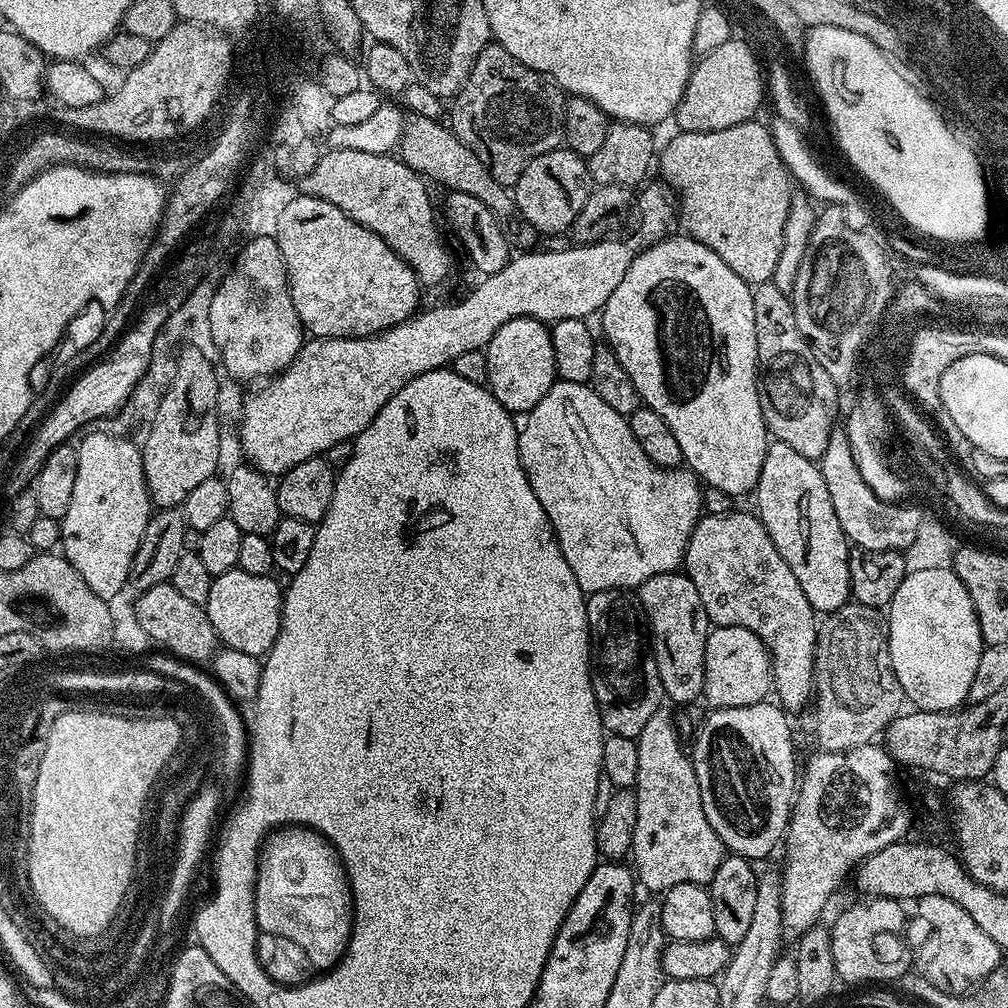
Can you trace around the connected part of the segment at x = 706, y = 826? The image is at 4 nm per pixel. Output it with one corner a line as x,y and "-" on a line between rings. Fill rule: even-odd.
661,706
661,708
654,714
650,714
646,726
642,726
642,730
640,731
639,736
636,737
635,742
638,746
638,778
636,779
636,786
634,789
636,793
636,801
638,802
638,822
634,822
634,842
632,843
632,850
630,853
630,860
634,865
635,879
639,881
639,883
641,880
641,882
652,891
649,892
652,894
663,894
667,892
668,889
678,886
679,884
711,885
714,874
718,870
718,866
724,861
726,849
724,844
718,838
718,834
714,834
714,826
710,826
710,821
706,819
706,810
702,810
702,794
698,790
698,778
694,774
692,757
682,747
680,739
678,738
676,718
673,709
668,706

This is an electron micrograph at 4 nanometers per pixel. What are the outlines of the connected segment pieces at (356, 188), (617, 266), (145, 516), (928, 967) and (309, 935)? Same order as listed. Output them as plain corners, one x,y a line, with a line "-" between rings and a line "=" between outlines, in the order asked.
332,148
325,151
314,170
299,180
303,195
318,196
338,206
352,220
378,233
412,267
425,289
436,288
452,272
452,256
440,241
436,212
428,197
429,185
395,155
369,154
362,150
=
605,238
596,244
569,246
561,252
547,250
524,250
521,256
513,255
502,270
484,276
481,284
465,300
452,304
449,308
432,308
429,312
417,311
412,319
404,320
398,326
387,328
379,336
363,336
357,340
326,340
312,338
305,343
294,358
294,362
283,372
261,383
257,392
252,392
240,408
240,448
245,452
252,467
259,468
270,478
279,478
298,462
327,454
330,446
338,442
352,440
406,386
415,376
426,374
435,368
451,365
458,354
466,350
487,349
490,338
519,316
531,316
545,322
555,322
566,318
579,320
591,317
591,312
599,313
605,302
614,294
618,282
626,274
637,254
638,245
632,240
611,240
=
91,432
78,444
78,478
74,478
70,510
66,510
63,520
60,521
60,542
62,555
68,559
70,566
74,566
74,570
78,570
78,574
82,574
82,582
86,582
86,586
90,586
96,596
110,598
121,595
129,583
131,564
143,540
148,520
153,516
154,505
148,495
148,479
140,457
141,445
124,436
=
921,896
915,901
916,913
909,915
906,920
906,940
911,943
914,949
914,964
917,969
923,971
926,977
930,978
931,983
937,985
941,991
947,993
964,994
973,986
976,986
980,979
986,979
990,974
992,965
998,967
1002,963
1002,950
990,934
982,931
982,926
970,918
970,914
958,902
950,898
941,896
=
287,825
265,837
256,870
255,902
263,928
297,941
318,964
335,965
342,957
352,930
352,893
340,855
323,833

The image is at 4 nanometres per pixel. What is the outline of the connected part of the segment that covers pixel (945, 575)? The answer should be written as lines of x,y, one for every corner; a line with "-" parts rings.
947,570
909,571
898,594
894,594
886,609
888,649
894,674
904,691
905,701
922,712
950,712
959,709
968,700
968,685
974,682
978,658
985,647
980,636
979,622
966,586
957,583

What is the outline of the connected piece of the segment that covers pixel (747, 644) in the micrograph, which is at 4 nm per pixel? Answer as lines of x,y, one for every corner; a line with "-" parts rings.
716,626
711,629
706,638
706,652
704,654
704,691
703,699
712,703
713,709
737,708
738,706
754,706
763,704
772,692
772,666
768,655
768,648
750,630
742,626

